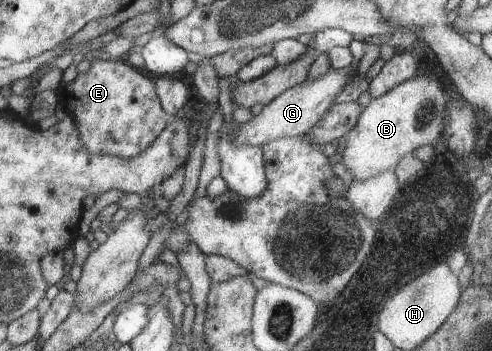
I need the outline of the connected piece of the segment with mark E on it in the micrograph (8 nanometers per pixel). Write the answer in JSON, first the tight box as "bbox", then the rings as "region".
{"bbox":[56,57,171,159],"region":[[[95,57],[92,59],[91,69],[86,74],[77,74],[76,79],[69,86],[60,85],[56,91],[58,103],[63,105],[69,115],[78,122],[83,145],[92,154],[109,154],[125,159],[135,157],[151,147],[171,119],[159,103],[153,81],[117,58],[102,60]]]}

